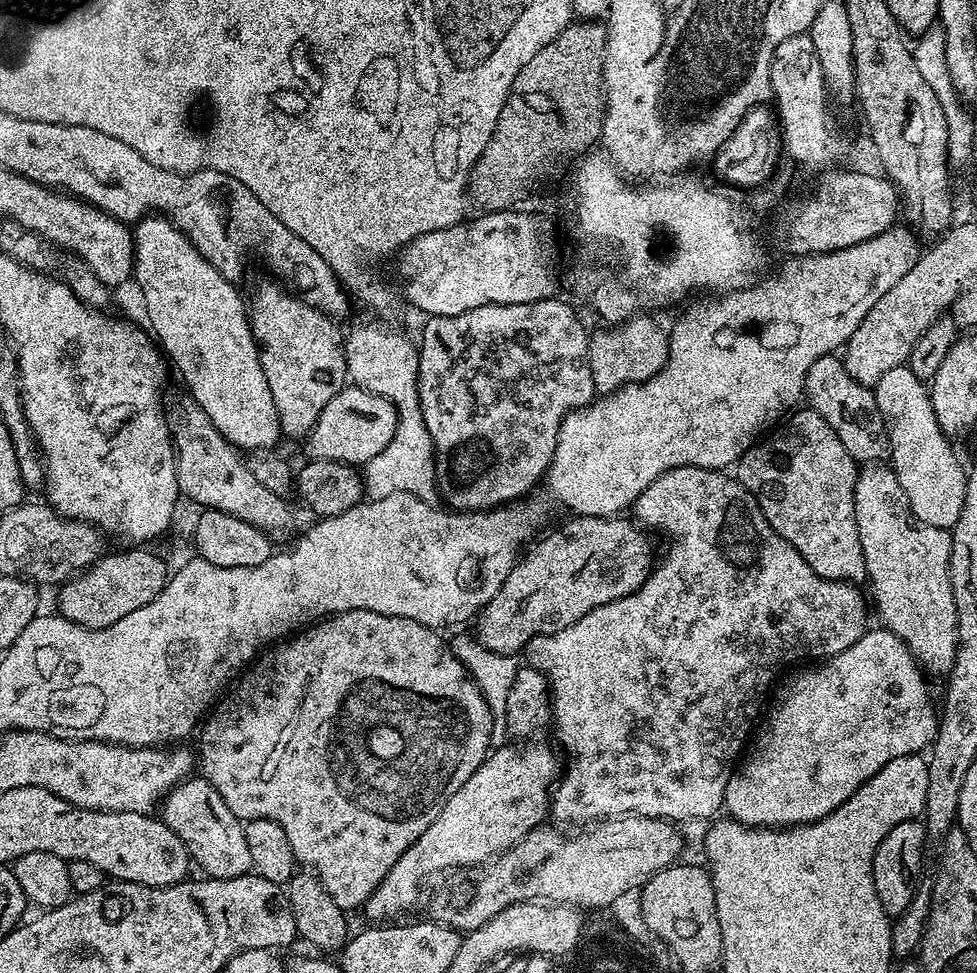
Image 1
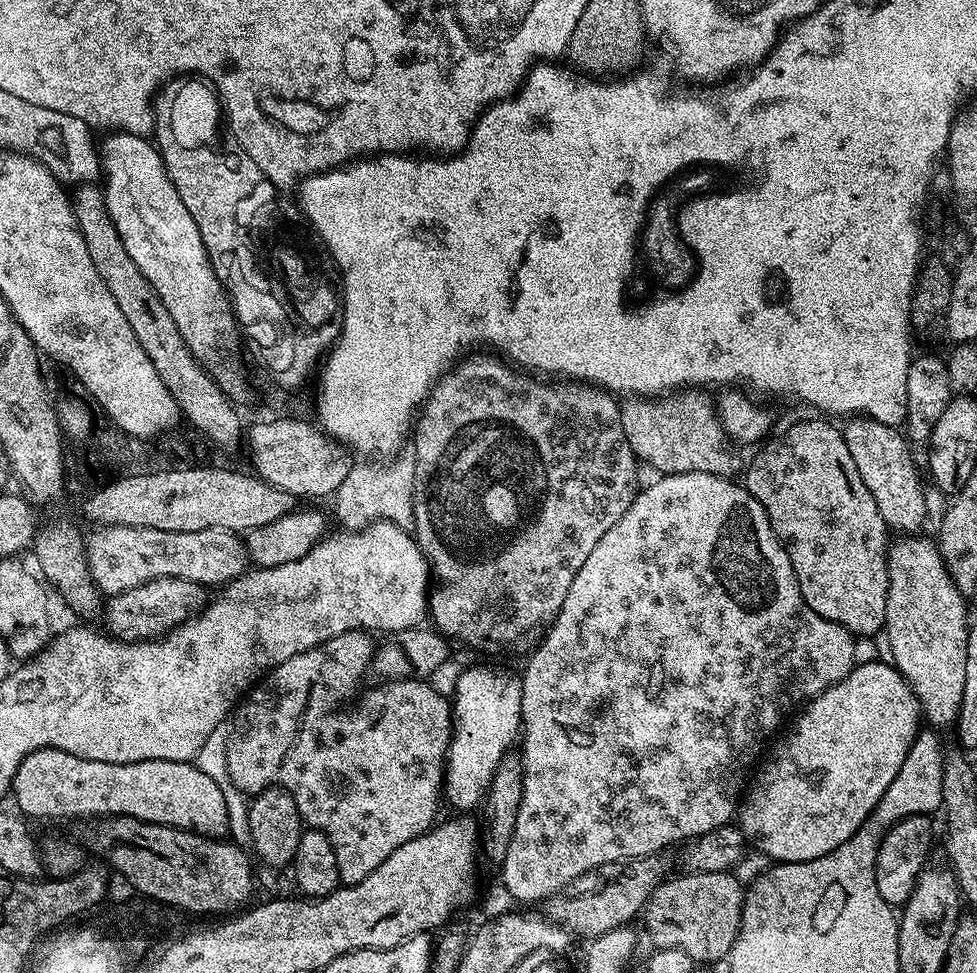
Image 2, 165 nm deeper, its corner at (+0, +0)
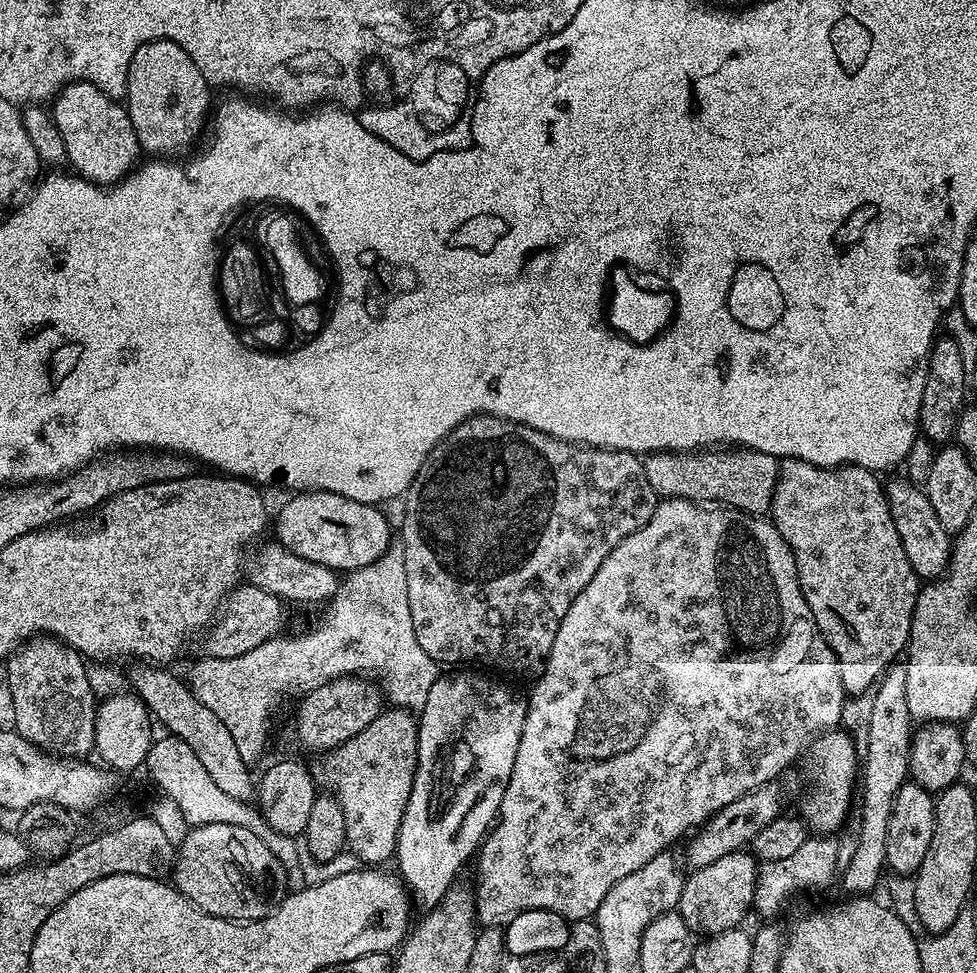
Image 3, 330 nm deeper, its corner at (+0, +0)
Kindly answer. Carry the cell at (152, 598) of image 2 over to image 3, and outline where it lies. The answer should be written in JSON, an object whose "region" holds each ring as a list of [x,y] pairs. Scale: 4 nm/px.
{"region":[[[251,582],[237,584],[234,591],[228,593],[222,618],[217,619],[203,637],[203,655],[213,660],[238,658],[242,654],[250,654],[250,650],[262,646],[267,640],[277,639],[281,635],[280,627],[284,624],[284,608],[285,601],[254,586]]]}

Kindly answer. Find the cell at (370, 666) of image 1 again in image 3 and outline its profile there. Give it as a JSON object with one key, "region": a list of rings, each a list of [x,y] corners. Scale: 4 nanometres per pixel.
{"region":[[[389,707],[387,710],[381,711],[380,715],[374,718],[374,722],[370,722],[370,726],[366,726],[366,730],[362,730],[354,738],[350,738],[342,746],[333,748],[332,751],[323,753],[316,761],[311,761],[310,771],[313,780],[321,789],[327,790],[331,795],[335,796],[338,806],[342,806],[342,818],[346,818],[346,845],[347,851],[353,852],[358,859],[364,860],[365,865],[380,866],[383,860],[391,861],[396,851],[396,843],[398,842],[398,830],[402,826],[402,814],[406,814],[406,802],[410,802],[410,790],[414,786],[414,774],[418,766],[418,720],[413,713],[407,708]]]}

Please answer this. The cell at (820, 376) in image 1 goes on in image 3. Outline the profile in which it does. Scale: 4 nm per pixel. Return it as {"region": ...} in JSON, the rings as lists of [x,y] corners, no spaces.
{"region":[[[900,478],[887,481],[886,491],[890,518],[894,518],[894,530],[898,530],[898,538],[902,538],[902,550],[906,550],[906,558],[910,558],[910,566],[914,566],[916,575],[924,582],[943,576],[948,568],[952,540],[950,534],[942,530],[942,522],[938,522],[938,514],[934,514],[934,506],[930,506],[930,498],[923,487],[912,484],[906,478]]]}

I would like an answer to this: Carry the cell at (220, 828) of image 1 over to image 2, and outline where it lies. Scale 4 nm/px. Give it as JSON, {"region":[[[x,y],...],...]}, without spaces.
{"region":[[[39,748],[18,766],[10,796],[16,799],[15,807],[25,817],[65,816],[72,820],[75,816],[133,816],[148,824],[165,824],[200,836],[224,838],[229,833],[223,792],[220,784],[186,760],[115,764],[78,758],[57,748]]]}

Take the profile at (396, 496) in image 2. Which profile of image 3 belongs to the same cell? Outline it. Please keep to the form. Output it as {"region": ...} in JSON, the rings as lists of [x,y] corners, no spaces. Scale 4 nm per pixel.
{"region":[[[389,550],[378,562],[368,568],[359,568],[345,580],[348,581],[345,584],[343,581],[342,590],[337,591],[327,605],[328,614],[313,632],[294,640],[267,640],[262,646],[250,650],[250,654],[242,654],[238,658],[200,658],[193,666],[192,680],[190,679],[193,694],[226,724],[237,742],[238,752],[244,756],[249,766],[255,765],[255,760],[264,752],[264,739],[268,736],[268,719],[271,718],[272,711],[295,692],[313,692],[318,686],[343,676],[363,676],[378,681],[389,705],[407,708],[413,714],[419,713],[426,706],[426,698],[430,698],[430,686],[434,686],[436,679],[442,675],[442,668],[434,658],[430,658],[430,654],[426,654],[426,650],[422,650],[422,646],[418,646],[418,638],[414,638],[410,602],[404,593],[401,553]]]}

